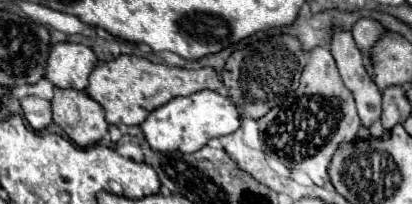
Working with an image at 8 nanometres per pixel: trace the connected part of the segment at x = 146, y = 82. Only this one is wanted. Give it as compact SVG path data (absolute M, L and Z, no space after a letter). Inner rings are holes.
M122 54L110 62L100 62L94 66L92 74L88 76L88 86L84 88L84 94L88 94L104 108L108 124L134 126L144 122L144 118L152 110L156 110L156 106L162 106L176 96L188 96L200 90L220 90L222 86L224 84L220 76L212 68L184 70L166 64L154 64L140 56Z

